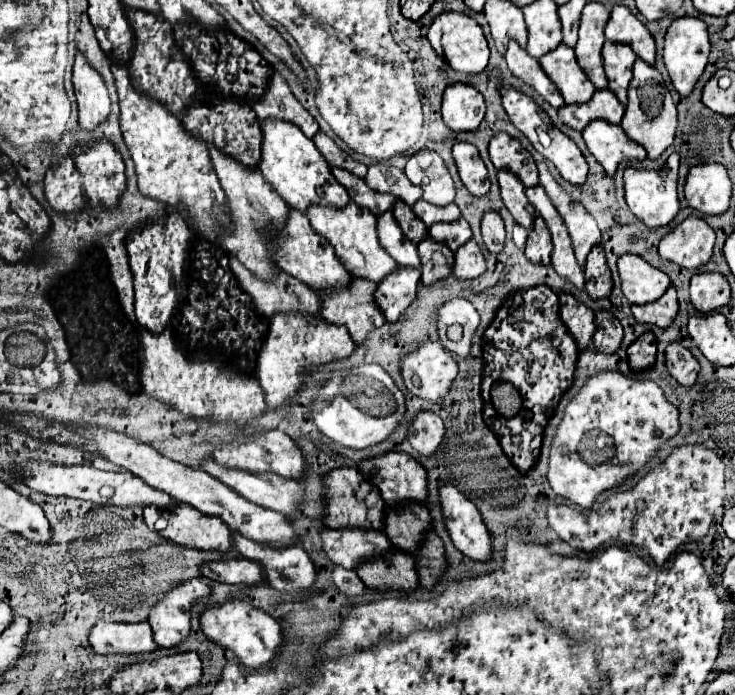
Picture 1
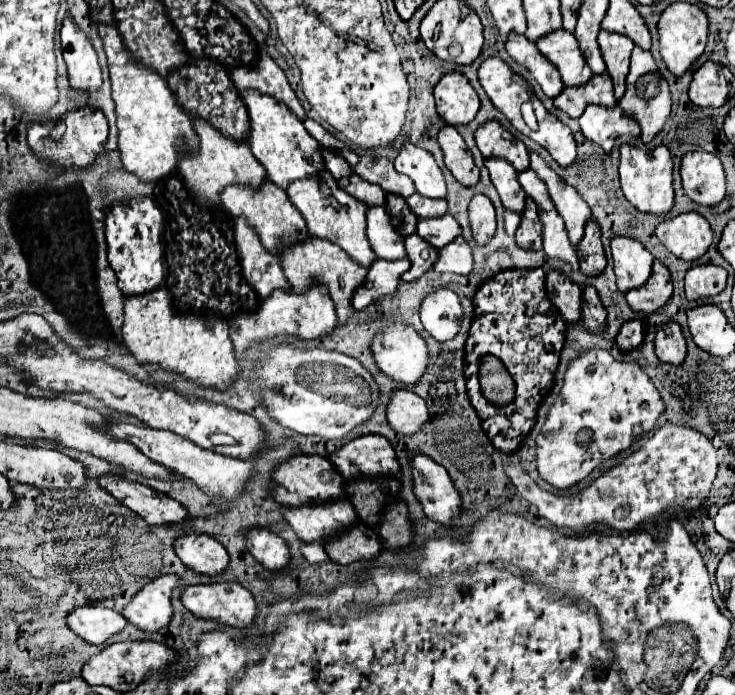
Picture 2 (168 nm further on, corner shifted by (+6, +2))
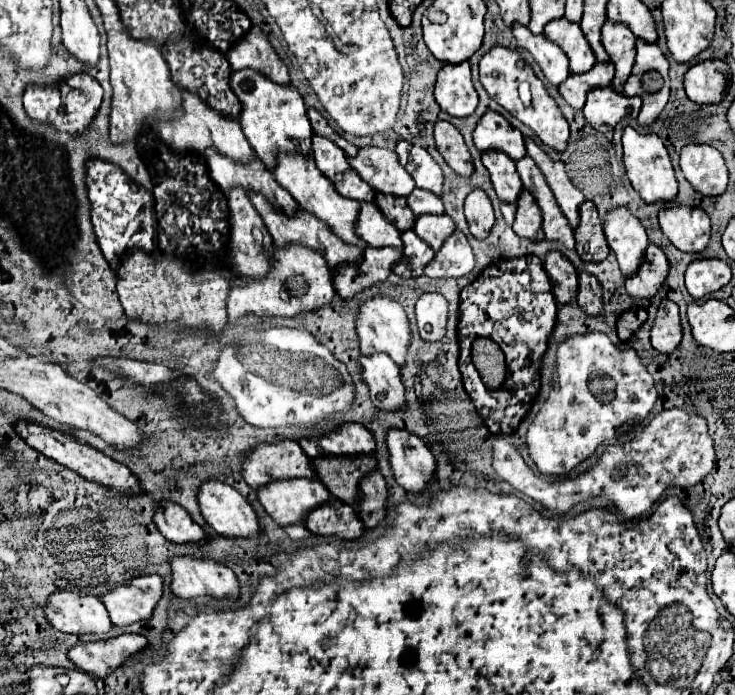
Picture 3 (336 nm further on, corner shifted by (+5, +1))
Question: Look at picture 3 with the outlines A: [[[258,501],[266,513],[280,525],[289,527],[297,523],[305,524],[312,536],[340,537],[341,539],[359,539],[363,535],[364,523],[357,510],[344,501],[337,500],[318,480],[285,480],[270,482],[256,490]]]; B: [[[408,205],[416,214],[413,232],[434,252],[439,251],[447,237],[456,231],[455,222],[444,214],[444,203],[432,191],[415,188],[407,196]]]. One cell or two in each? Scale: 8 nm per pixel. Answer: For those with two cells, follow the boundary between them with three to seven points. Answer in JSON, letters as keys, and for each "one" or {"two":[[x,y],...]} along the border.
{"A":{"two":[[332,496],[324,504],[315,508],[305,518],[304,523]]},"B":{"two":[[443,214],[426,213],[416,216]]}}

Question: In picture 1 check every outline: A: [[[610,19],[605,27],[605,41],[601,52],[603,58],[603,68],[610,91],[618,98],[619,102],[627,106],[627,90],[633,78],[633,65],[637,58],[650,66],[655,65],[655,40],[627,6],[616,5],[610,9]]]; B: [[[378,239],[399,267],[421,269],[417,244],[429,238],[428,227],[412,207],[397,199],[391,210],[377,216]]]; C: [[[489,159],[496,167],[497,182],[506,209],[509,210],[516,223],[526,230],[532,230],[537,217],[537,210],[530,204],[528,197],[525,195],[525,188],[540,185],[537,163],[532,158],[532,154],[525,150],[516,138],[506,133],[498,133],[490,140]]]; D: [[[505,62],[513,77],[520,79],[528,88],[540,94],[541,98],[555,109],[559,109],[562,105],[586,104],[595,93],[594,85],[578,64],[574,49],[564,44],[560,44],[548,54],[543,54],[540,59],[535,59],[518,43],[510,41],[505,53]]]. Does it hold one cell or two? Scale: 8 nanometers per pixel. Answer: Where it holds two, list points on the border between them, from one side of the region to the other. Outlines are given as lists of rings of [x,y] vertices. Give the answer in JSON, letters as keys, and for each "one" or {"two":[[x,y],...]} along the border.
{"A":{"two":[[605,39],[625,43],[637,57]]},"B":{"two":[[391,208],[393,217],[401,231],[416,245]]},"C":{"two":[[497,171],[508,169],[525,187]]},"D":{"two":[[539,59],[539,66],[555,86],[565,104]]}}

